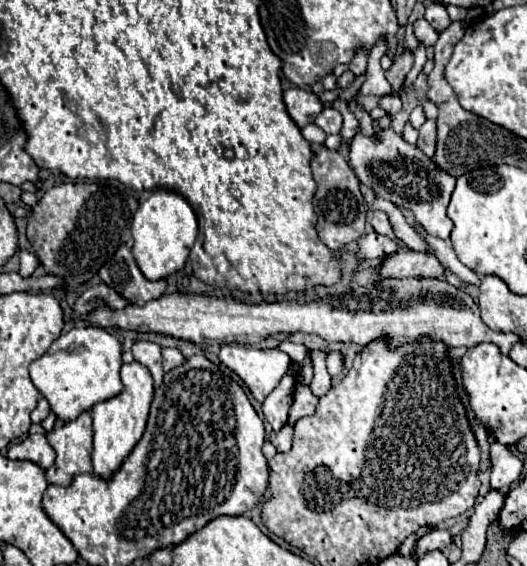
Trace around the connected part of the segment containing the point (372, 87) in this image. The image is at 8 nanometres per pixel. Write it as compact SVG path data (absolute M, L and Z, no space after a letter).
M380 40L372 52L370 52L370 58L368 58L368 68L366 68L366 82L362 84L362 90L360 94L378 94L378 96L386 96L390 92L390 84L380 68L380 58L384 56L386 52L386 44L384 40Z

